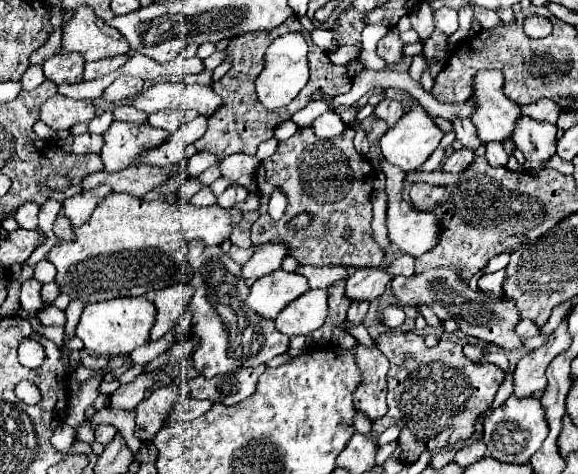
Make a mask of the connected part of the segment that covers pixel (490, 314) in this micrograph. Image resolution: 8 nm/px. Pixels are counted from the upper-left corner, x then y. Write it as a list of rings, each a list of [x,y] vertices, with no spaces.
[[[456,266],[448,268],[436,268],[436,270],[424,270],[424,274],[414,276],[394,276],[392,280],[392,292],[398,298],[402,306],[418,306],[426,304],[430,306],[440,320],[456,320],[458,328],[466,336],[474,336],[482,342],[500,346],[504,350],[516,350],[516,348],[528,348],[526,340],[530,338],[518,338],[514,328],[520,322],[520,312],[504,294],[500,298],[488,298],[488,294],[480,294],[480,290],[472,290],[470,286],[464,286],[460,278],[460,270]]]

